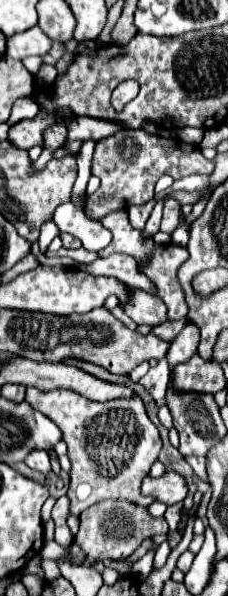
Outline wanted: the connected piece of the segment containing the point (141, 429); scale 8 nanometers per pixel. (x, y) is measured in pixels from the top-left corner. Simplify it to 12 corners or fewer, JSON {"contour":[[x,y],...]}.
{"contour":[[26,390],[64,436],[70,514],[148,506],[162,440],[138,398]]}

